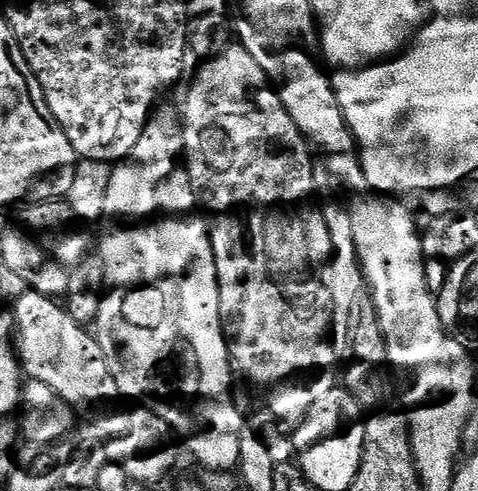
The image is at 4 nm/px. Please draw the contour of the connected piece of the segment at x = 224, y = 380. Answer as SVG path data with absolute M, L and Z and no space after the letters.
M162 108L148 120L141 138L137 138L137 146L133 146L127 158L110 169L104 208L107 233L103 236L101 255L110 287L139 288L148 284L163 296L104 295L93 335L101 350L105 350L120 397L147 400L148 410L160 416L187 443L197 463L204 464L207 470L226 473L239 463L239 433L244 431L245 416L237 410L233 395L233 365L221 322L211 233L204 217L191 213L197 208L197 201L187 169L181 163L185 156L181 116L176 109L174 112Z

